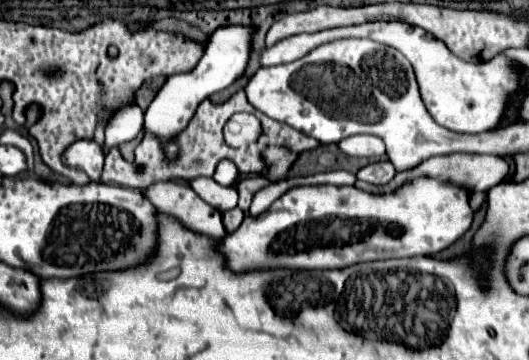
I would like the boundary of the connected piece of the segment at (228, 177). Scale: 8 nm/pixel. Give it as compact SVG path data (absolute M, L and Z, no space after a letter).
M223 159L223 161L217 165L215 173L213 173L213 179L215 179L219 185L233 185L233 183L237 181L237 177L239 177L237 167L235 167L231 161L227 161L227 159Z

